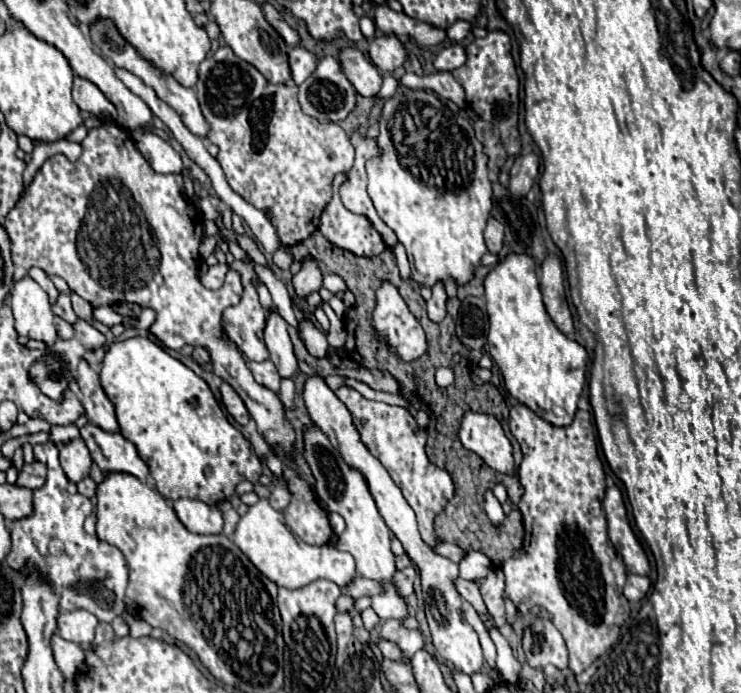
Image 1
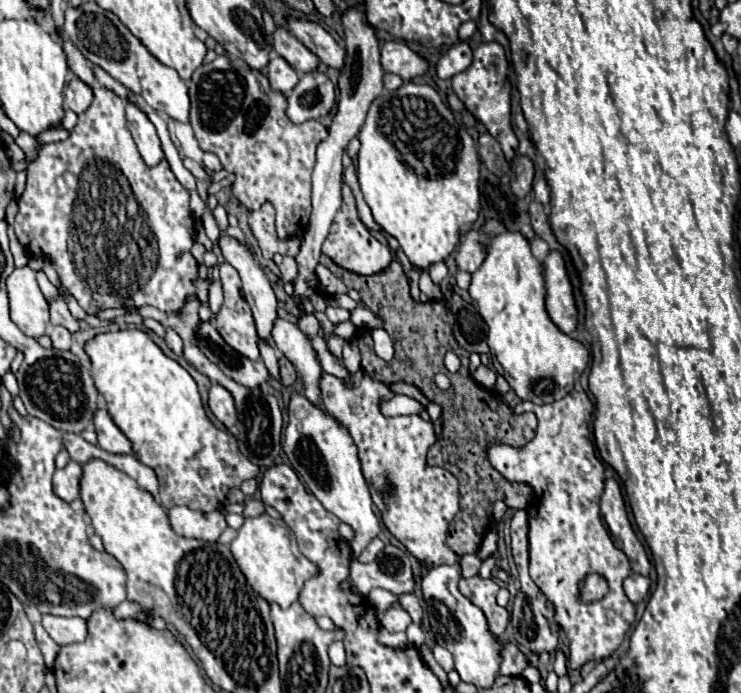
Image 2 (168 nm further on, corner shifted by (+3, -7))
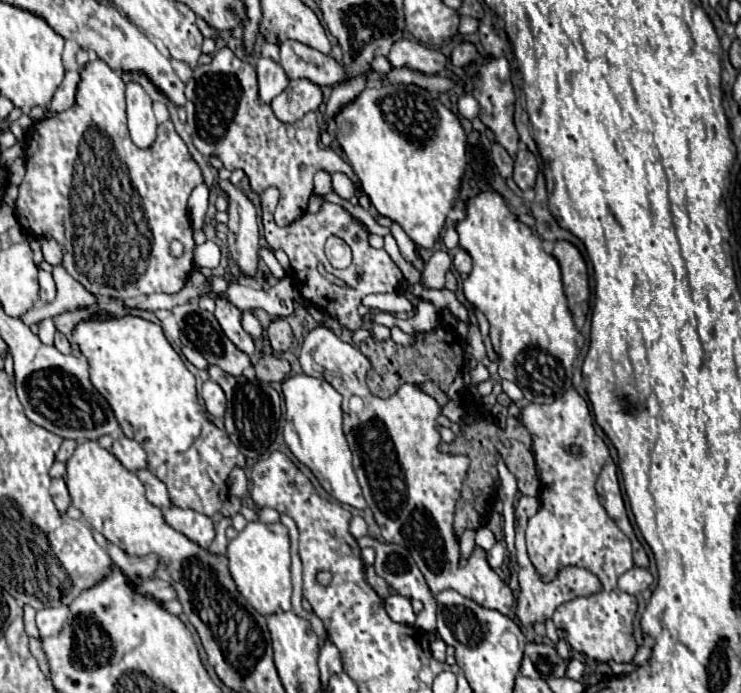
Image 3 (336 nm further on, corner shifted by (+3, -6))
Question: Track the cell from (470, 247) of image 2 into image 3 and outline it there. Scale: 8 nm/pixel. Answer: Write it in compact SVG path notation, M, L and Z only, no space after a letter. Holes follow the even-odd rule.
M456 249L454 253L454 269L460 273L470 273L472 269L472 257L464 249Z

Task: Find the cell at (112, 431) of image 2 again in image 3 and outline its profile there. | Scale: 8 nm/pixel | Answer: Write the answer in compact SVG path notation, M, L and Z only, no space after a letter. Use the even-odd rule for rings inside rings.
M118 437L112 443L112 455L128 469L128 471L136 471L146 467L146 459L144 459L144 449L128 437Z

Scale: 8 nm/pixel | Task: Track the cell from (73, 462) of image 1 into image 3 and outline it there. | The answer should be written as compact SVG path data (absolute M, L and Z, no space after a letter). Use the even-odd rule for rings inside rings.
M56 477L56 479L52 479L50 495L52 495L52 499L54 499L54 503L56 503L58 511L62 511L62 513L64 513L64 511L68 509L68 505L72 503L72 499L70 499L70 493L68 493L68 487L66 487L66 481L64 481L64 477Z

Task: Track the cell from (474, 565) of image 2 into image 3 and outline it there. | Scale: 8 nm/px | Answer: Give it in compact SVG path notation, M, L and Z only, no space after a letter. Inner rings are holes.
M496 543L488 553L486 553L486 559L488 559L488 565L492 569L500 569L502 561L504 561L504 547L500 543Z

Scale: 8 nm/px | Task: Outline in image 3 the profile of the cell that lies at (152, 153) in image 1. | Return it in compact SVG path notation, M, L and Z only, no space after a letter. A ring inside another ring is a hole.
M138 83L126 85L126 115L128 131L136 147L148 149L156 141L156 119L152 113L152 101Z

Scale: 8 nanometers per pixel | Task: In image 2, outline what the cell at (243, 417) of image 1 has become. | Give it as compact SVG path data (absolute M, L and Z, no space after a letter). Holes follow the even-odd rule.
M212 384L210 392L208 392L208 406L212 410L212 414L226 426L232 428L236 424L236 408L234 408L234 400L232 394L220 386L220 384Z

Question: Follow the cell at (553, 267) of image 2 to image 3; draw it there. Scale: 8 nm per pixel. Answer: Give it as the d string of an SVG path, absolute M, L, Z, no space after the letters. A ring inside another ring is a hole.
M558 241L554 245L552 255L560 263L562 269L562 283L564 283L564 295L568 299L568 311L574 319L574 325L582 329L588 313L588 271L586 263L580 255L580 251L568 243L568 241Z

